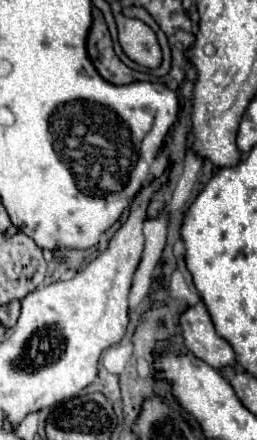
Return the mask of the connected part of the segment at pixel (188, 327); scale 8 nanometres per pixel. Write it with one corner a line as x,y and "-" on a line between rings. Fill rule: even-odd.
203,304
191,306
181,316
183,326
183,340
185,346
203,362
213,366
215,370
221,368
237,368
237,356
227,340
223,340
213,326
213,320

